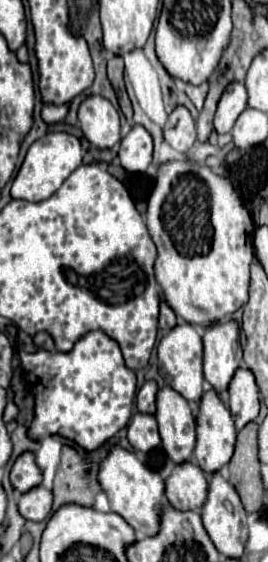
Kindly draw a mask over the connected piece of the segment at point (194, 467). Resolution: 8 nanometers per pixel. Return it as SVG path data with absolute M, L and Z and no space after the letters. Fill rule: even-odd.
M194 462L176 464L164 484L166 498L176 510L196 510L206 500L208 478L206 472Z

